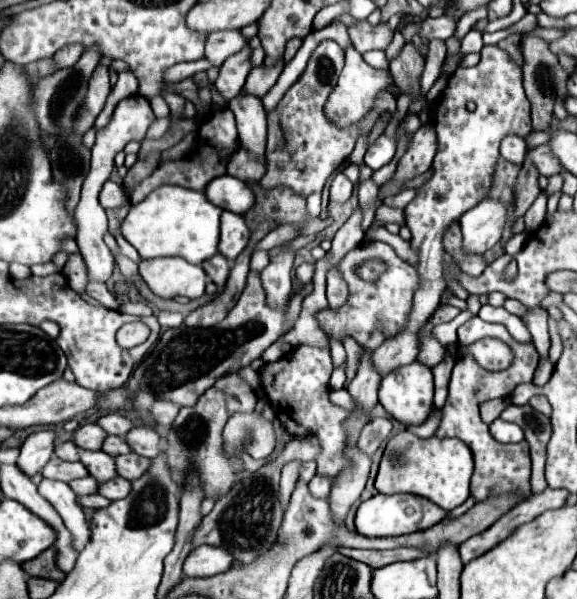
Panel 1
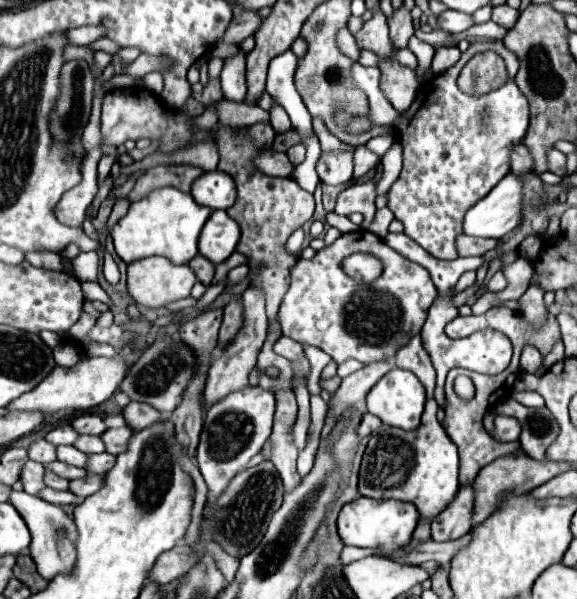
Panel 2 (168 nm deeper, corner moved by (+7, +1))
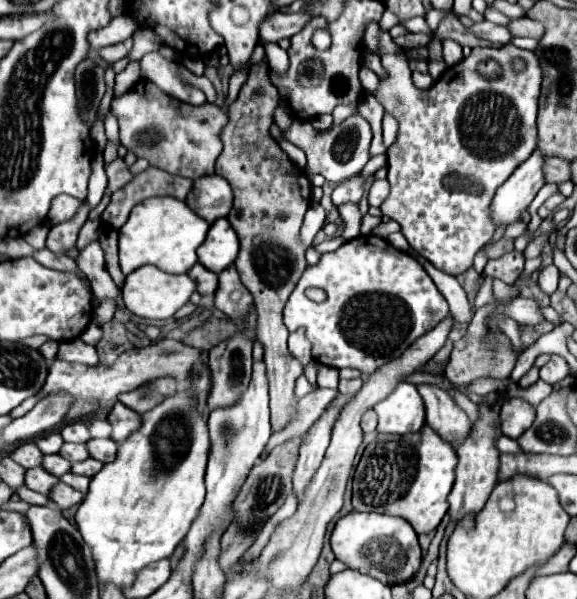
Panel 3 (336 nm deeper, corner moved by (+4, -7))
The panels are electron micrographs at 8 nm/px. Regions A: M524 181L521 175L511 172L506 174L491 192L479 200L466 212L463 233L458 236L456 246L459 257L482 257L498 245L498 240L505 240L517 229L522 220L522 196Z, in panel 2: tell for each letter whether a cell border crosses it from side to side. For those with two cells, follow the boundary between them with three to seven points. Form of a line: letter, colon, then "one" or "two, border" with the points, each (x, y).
A: two, border (463, 233), (465, 232), (470, 236), (494, 237), (497, 240)

